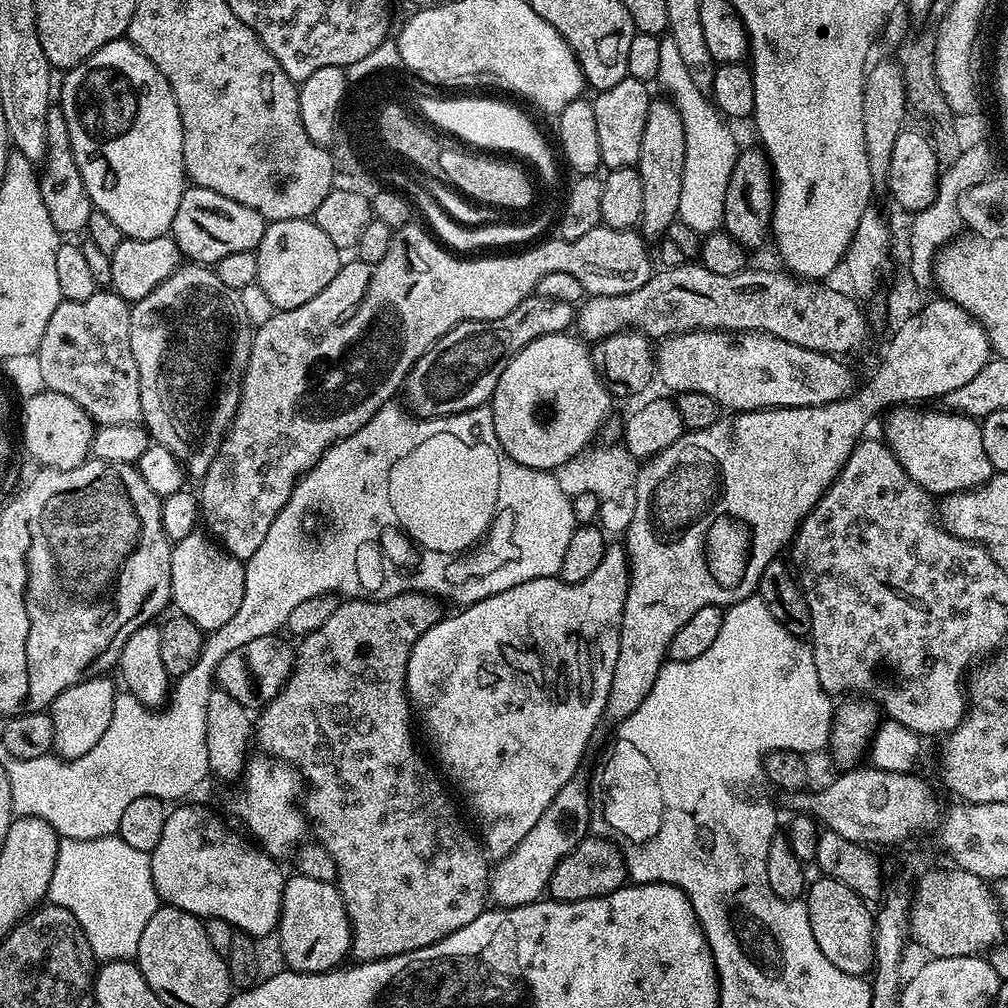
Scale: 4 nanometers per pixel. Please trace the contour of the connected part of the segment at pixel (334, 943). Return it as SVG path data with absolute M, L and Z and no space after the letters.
M301 874L289 875L284 881L279 936L280 952L291 971L330 972L343 965L352 946L352 927L348 925L339 887Z

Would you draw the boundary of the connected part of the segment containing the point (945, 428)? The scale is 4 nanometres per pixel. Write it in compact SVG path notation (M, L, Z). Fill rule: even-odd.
M896 406L887 413L888 421L884 424L883 439L886 441L888 449L892 451L898 458L898 462L906 470L906 474L910 474L910 478L914 482L918 482L918 486L922 486L933 497L943 498L954 492L967 492L969 488L977 488L979 484L985 484L990 477L994 475L994 469L990 458L986 454L986 446L982 446L982 430L980 424L973 417L962 416L959 412L950 412L947 410L939 410L940 412L923 412L920 406Z

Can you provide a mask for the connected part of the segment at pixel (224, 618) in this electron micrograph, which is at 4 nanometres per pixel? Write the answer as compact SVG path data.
M197 530L173 543L171 552L171 603L175 611L190 618L205 632L216 631L238 612L245 593L245 563L223 549L207 533Z

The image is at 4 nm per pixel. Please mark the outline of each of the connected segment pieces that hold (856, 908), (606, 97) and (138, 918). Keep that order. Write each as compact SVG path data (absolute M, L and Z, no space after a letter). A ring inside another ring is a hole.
M820 876L813 884L811 881L807 885L806 903L810 930L814 930L814 942L818 942L818 950L822 950L824 957L846 975L863 977L864 971L867 968L869 971L874 964L874 916L869 905L858 894L854 894L850 886L842 886L842 882L831 880L829 876Z
M627 75L618 82L618 86L610 86L604 92L596 92L592 100L594 123L598 125L598 150L600 163L605 169L634 168L638 162L638 154L642 154L642 130L646 130L646 114L650 103L649 85L642 80L635 80Z
M118 834L100 840L61 839L47 899L78 918L92 955L100 962L132 960L146 922L162 904L154 890L151 855L134 850Z

